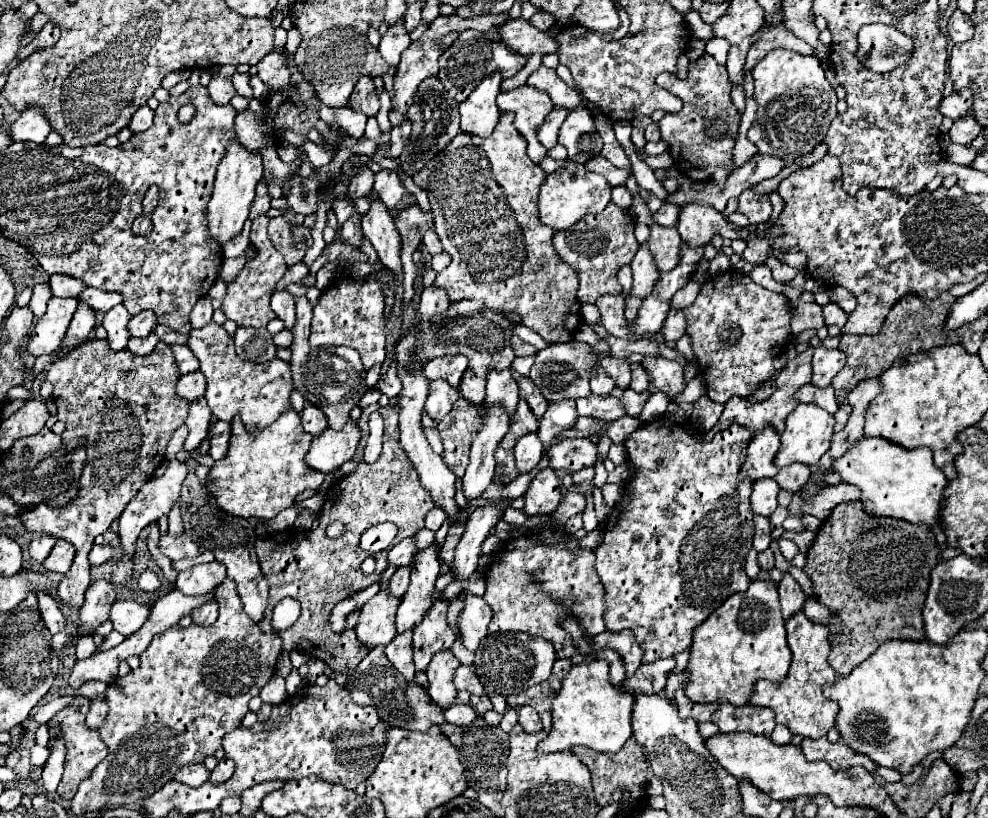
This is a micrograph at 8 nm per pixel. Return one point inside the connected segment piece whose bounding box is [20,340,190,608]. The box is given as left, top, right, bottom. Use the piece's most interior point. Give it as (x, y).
(125, 405)

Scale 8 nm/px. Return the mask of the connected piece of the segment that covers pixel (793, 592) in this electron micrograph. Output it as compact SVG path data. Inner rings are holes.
M784 574L782 582L778 584L778 592L780 592L782 616L784 616L786 620L804 608L806 594L802 592L800 584L798 584L798 582L796 582L796 580L794 580L790 574Z

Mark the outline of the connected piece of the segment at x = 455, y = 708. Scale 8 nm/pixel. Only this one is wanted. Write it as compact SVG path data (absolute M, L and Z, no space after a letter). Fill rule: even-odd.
M452 704L450 708L446 708L444 716L446 716L446 722L456 726L470 726L478 718L478 714L470 704Z

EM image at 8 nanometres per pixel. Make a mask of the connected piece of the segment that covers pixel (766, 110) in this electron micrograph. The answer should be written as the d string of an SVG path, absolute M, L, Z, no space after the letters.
M772 50L756 64L756 68L752 70L752 78L754 78L754 100L758 102L758 112L752 128L748 130L748 140L758 146L760 154L778 156L782 160L796 160L812 152L824 140L830 122L838 114L836 90L826 80L820 60L802 56L792 50Z

